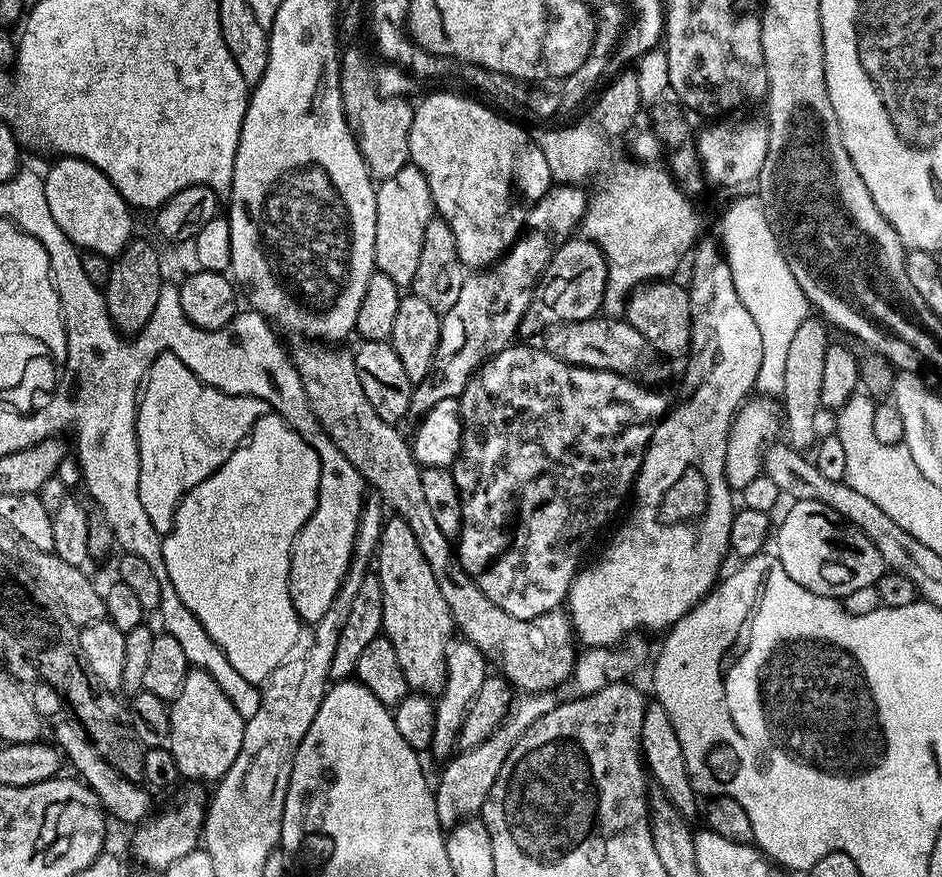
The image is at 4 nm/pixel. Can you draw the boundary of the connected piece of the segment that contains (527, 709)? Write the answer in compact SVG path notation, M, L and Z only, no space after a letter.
M633 634L623 642L607 648L585 647L577 655L570 683L565 682L551 692L517 695L512 701L511 708L508 709L508 715L490 734L490 738L486 738L486 742L453 755L443 765L444 773L441 774L440 781L435 781L434 784L436 813L440 827L450 830L460 821L475 817L483 809L486 798L490 794L490 786L494 786L494 778L498 778L498 770L502 770L502 762L506 762L508 752L516 745L518 738L522 738L522 734L530 726L534 726L534 722L538 722L538 718L550 714L550 710L554 710L563 701L574 700L577 696L589 696L606 686L632 678L648 656L648 640L644 636L647 635Z

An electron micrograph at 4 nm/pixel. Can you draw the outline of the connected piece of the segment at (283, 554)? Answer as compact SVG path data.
M275 414L263 416L258 418L258 422L248 433L248 439L239 448L232 451L230 458L226 458L226 462L222 462L222 466L218 470L214 470L214 474L210 474L210 478L198 482L198 486L194 486L194 490L190 490L183 496L180 505L176 508L172 529L160 542L162 562L166 562L166 574L170 574L170 582L174 582L174 590L178 590L178 598L182 598L186 610L190 610L190 614L194 614L194 618L198 618L198 622L202 622L206 634L210 634L210 638L214 638L214 642L220 647L222 654L226 654L230 666L234 666L234 670L238 670L238 674L242 674L242 678L246 678L246 682L257 686L263 685L264 681L270 678L274 666L278 666L278 662L282 662L286 658L286 654L290 654L290 650L297 647L302 634L302 631L300 632L302 621L294 610L294 602L290 602L288 571L296 535L300 533L302 526L316 508L319 481L320 459L315 450L281 416Z

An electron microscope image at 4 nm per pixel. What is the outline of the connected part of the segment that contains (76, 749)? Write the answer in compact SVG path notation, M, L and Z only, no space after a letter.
M69 722L69 724L60 724L56 728L56 737L54 743L60 749L63 759L72 763L72 768L77 777L84 781L88 789L100 800L105 813L109 817L112 816L116 820L121 820L124 824L135 826L148 819L153 811L152 800L149 789L141 786L137 781L126 778L122 774L118 774L118 770L114 770L114 766L110 766L110 762L106 762L106 758L102 758L98 754L98 750L94 750L92 743L88 741L86 730L82 730L79 724Z

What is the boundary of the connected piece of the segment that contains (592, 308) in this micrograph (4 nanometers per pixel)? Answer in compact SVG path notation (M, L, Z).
M587 238L567 240L554 253L532 291L530 306L520 319L519 335L539 337L556 324L578 322L597 315L604 306L607 281L608 267L600 247Z

